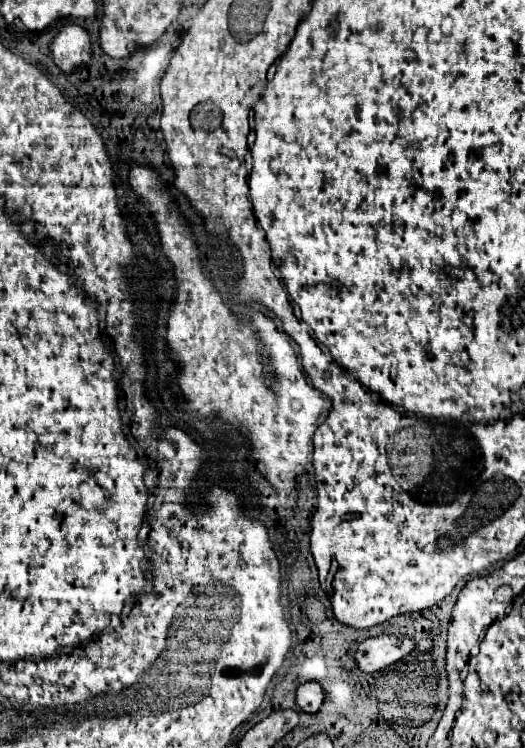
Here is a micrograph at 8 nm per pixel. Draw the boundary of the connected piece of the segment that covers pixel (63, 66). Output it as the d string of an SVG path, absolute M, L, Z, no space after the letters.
M64 25L50 43L50 51L56 67L64 73L72 73L92 59L90 35L78 25Z

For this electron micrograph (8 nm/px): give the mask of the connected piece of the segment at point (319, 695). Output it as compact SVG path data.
M316 681L304 683L296 691L296 707L304 713L316 713L324 701L324 691Z

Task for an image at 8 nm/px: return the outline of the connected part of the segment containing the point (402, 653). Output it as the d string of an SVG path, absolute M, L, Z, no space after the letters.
M378 635L378 637L370 637L362 641L358 645L354 659L362 673L374 673L410 655L412 649L414 649L414 641L406 637Z

